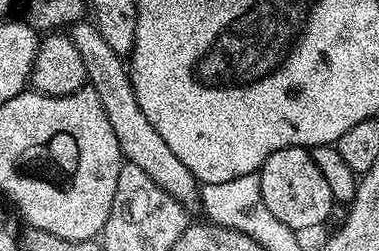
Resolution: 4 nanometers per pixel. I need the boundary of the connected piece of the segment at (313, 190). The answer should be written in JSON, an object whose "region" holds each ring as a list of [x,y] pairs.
{"region":[[[288,147],[279,149],[279,153],[271,153],[260,169],[261,192],[263,201],[283,225],[292,227],[298,233],[304,233],[308,227],[317,227],[329,219],[329,214],[335,210],[331,197],[331,185],[323,173],[315,166],[312,154],[304,147]]]}

